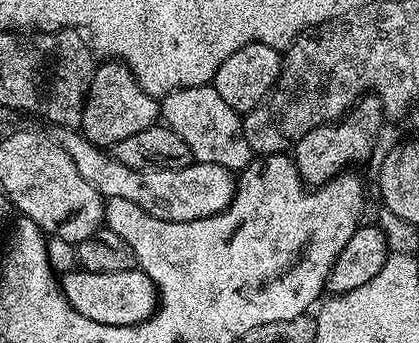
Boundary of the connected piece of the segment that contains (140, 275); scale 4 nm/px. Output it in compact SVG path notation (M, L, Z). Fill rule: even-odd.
M138 267L131 270L115 270L107 274L74 270L66 272L59 280L66 298L91 322L107 326L131 326L143 324L156 313L159 307L157 288L151 282L148 271Z

